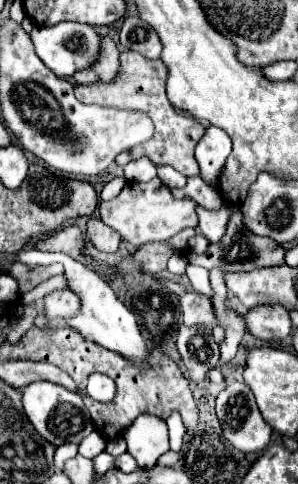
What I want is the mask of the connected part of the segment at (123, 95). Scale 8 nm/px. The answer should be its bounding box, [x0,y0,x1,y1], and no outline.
[76,51,206,177]

